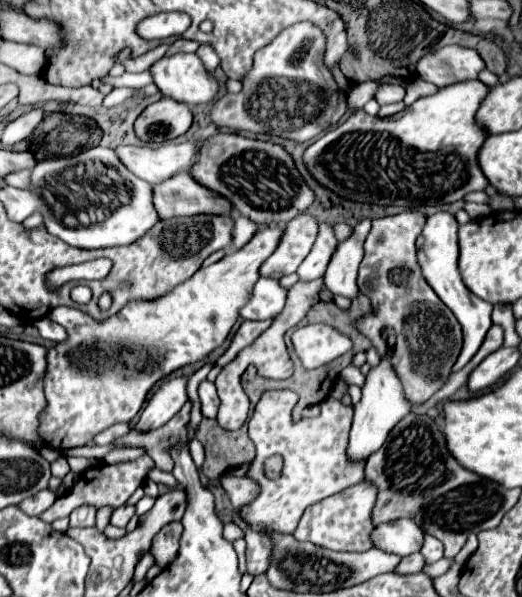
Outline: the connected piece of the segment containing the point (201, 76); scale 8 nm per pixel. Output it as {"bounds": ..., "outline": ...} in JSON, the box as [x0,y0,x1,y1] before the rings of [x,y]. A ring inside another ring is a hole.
{"bounds":[151,54,219,106],"outline":[[[175,54],[171,58],[161,58],[151,66],[151,72],[155,84],[167,98],[189,106],[207,104],[219,92],[217,78],[207,72],[197,54]]]}

